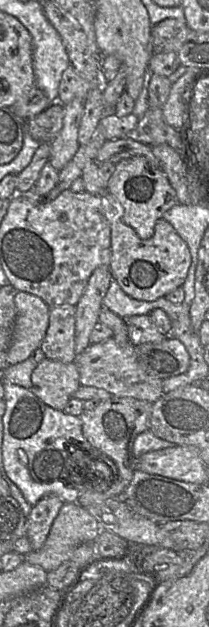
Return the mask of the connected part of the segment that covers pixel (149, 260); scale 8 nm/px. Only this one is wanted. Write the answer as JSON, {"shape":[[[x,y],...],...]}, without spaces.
{"shape":[[[94,160],[86,164],[81,175],[85,191],[102,197],[111,211],[111,261],[109,269],[112,278],[130,297],[141,301],[155,301],[165,297],[175,289],[182,287],[187,278],[192,262],[187,243],[180,237],[174,227],[165,219],[155,225],[150,239],[141,239],[133,228],[126,225],[120,217],[120,206],[108,192],[102,179],[99,163]]]}

